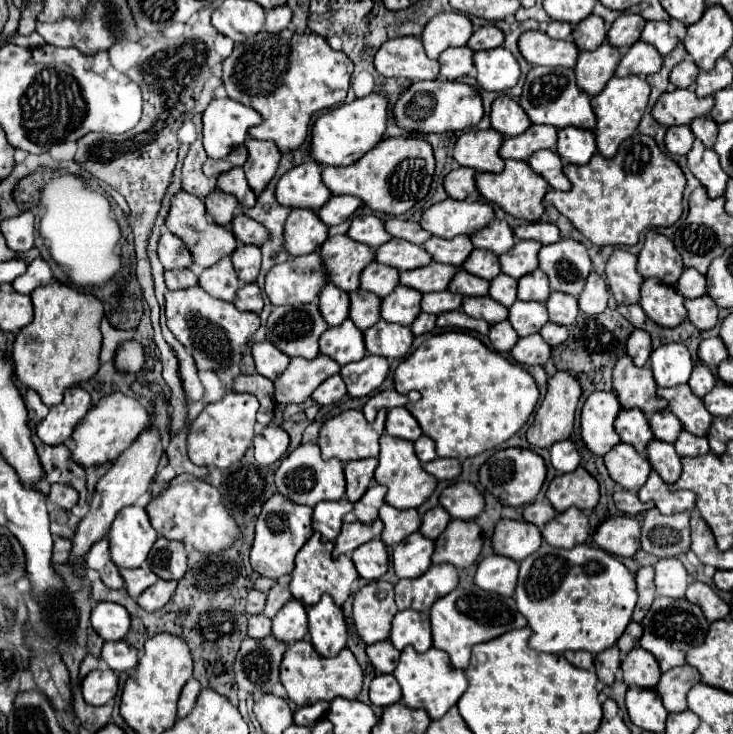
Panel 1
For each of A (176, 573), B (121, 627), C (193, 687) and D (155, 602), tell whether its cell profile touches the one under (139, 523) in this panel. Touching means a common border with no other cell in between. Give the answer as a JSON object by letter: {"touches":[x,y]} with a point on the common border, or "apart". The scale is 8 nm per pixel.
{"A":{"touches":[151,549]},"B":"apart","C":"apart","D":"apart"}

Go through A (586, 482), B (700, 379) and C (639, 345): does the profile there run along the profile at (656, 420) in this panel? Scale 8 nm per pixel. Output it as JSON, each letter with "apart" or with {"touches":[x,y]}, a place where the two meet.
{"A":"apart","B":"apart","C":"apart"}

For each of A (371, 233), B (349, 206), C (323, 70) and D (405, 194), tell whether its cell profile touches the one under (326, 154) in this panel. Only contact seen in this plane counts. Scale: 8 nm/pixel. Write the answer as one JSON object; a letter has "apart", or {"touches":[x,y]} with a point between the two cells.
{"A":"apart","B":"apart","C":{"touches":[335,105]},"D":{"touches":[357,159]}}

